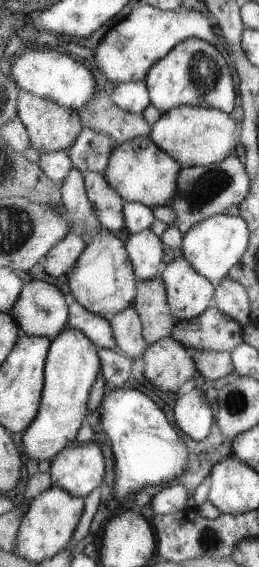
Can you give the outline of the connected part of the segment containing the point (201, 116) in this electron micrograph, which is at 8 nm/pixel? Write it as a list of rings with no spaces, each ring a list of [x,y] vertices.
[[[180,106],[180,108],[174,108],[172,112],[166,112],[154,125],[154,131],[149,136],[155,140],[160,149],[163,149],[174,160],[179,161],[183,167],[214,166],[230,158],[235,154],[236,146],[242,145],[241,136],[238,138],[234,136],[237,126],[238,124],[234,122],[232,116],[228,116],[226,112],[214,108]]]

